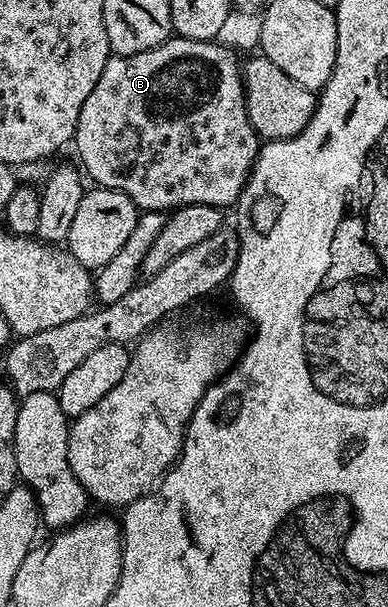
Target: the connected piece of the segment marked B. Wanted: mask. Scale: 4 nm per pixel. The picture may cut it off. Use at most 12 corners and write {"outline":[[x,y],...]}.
{"outline":[[110,57],[75,147],[138,211],[226,208],[259,139],[243,66]]}

